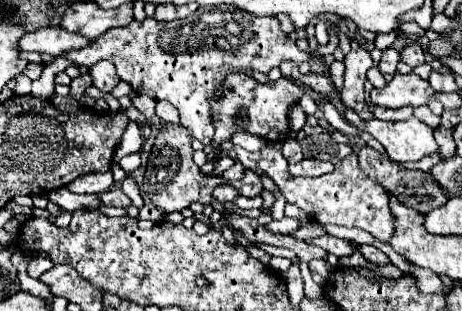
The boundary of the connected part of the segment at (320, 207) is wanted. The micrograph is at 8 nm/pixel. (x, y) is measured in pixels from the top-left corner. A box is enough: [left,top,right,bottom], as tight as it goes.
[234,146,394,242]

